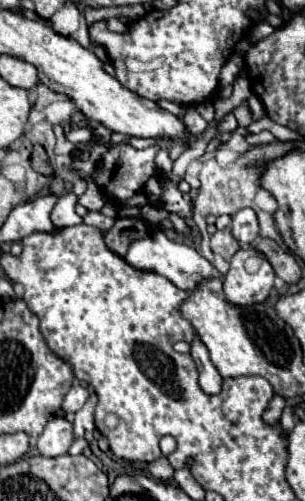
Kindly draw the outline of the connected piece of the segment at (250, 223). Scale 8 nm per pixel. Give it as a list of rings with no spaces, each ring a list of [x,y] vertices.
[[[241,209],[239,213],[235,213],[231,231],[233,231],[233,237],[241,245],[251,245],[255,241],[255,237],[259,235],[259,223],[257,223],[255,211],[253,209]]]

